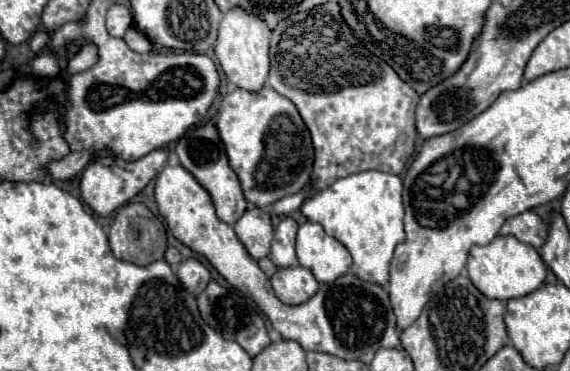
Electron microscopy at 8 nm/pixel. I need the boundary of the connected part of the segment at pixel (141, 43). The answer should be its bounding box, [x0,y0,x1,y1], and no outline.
[130,29,152,53]

